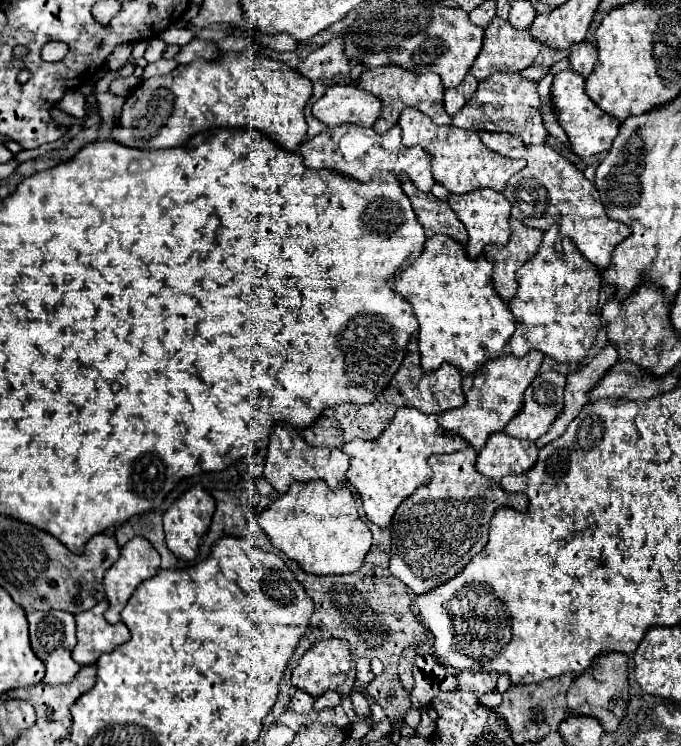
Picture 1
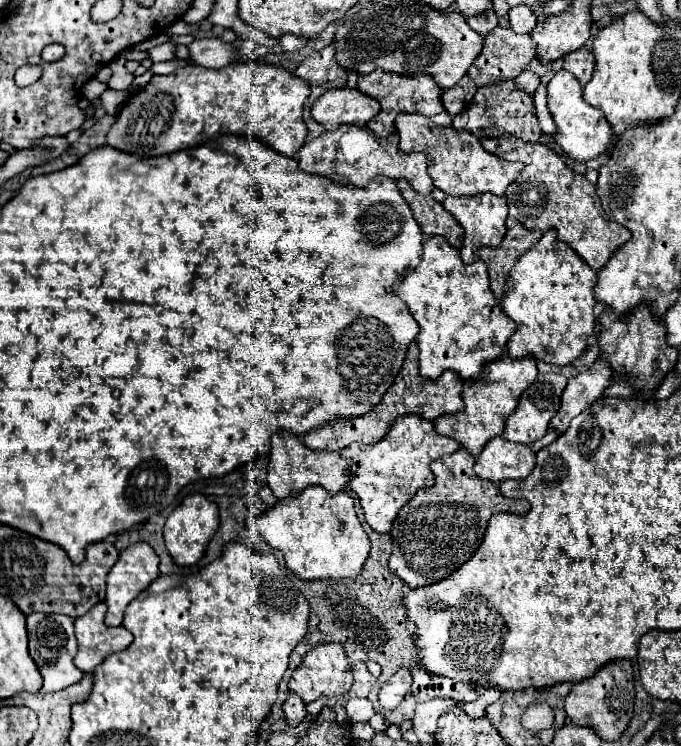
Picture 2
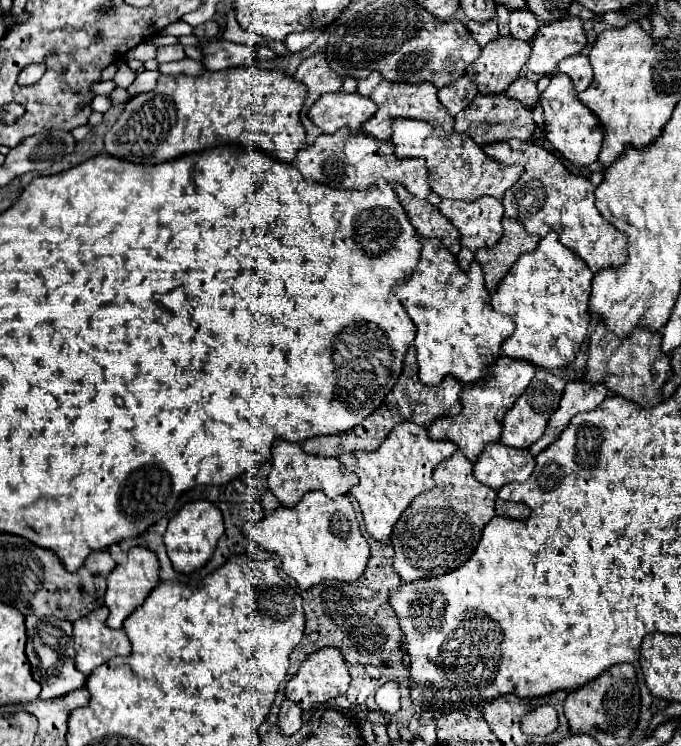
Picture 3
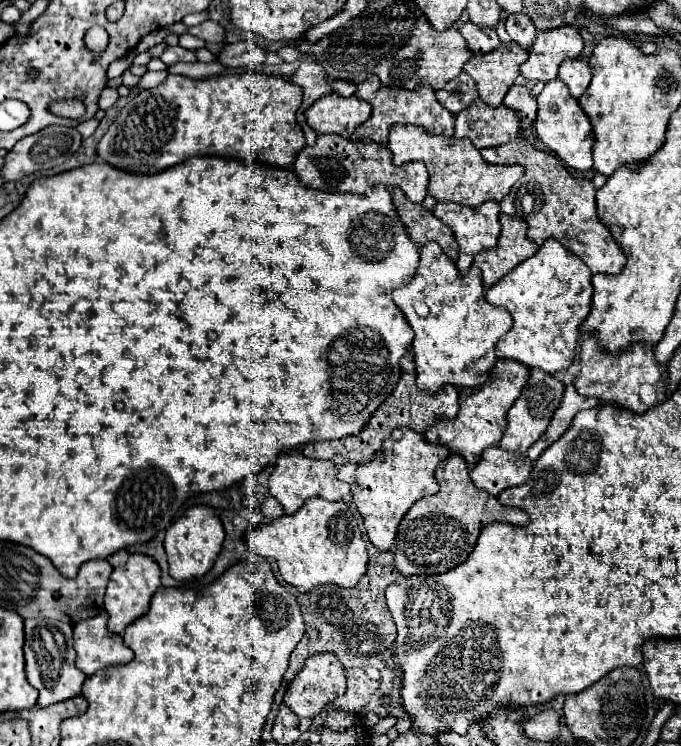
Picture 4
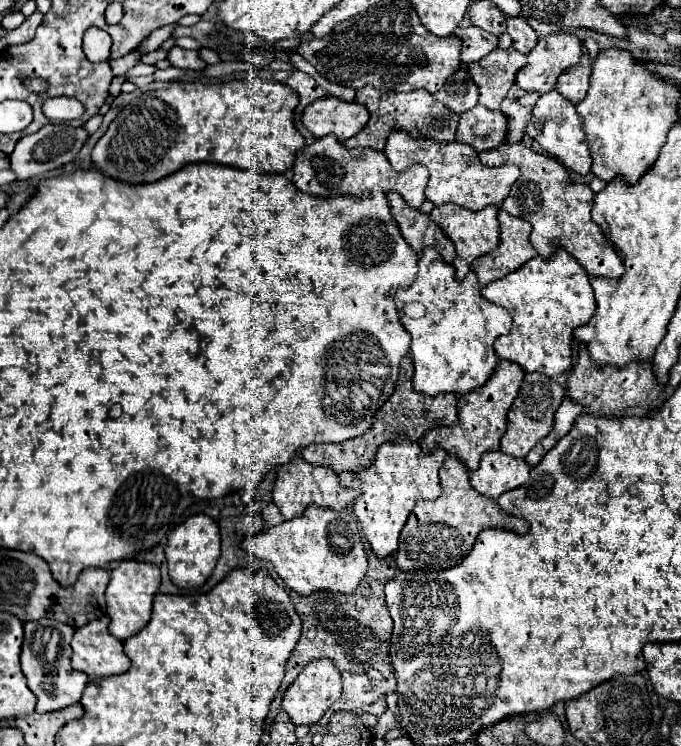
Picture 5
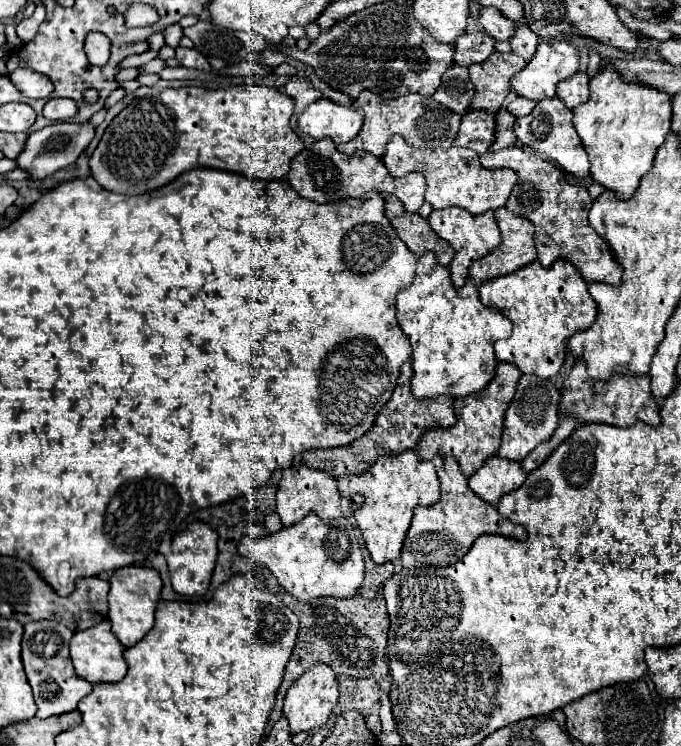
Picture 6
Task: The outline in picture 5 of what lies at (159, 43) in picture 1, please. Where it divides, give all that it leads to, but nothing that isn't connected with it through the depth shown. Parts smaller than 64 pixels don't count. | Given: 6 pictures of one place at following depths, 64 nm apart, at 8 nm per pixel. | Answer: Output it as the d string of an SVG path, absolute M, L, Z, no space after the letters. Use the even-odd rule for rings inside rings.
M174 46L170 50L168 60L176 68L190 68L190 70L204 70L206 68L206 62L198 56L198 50L184 50L180 46Z

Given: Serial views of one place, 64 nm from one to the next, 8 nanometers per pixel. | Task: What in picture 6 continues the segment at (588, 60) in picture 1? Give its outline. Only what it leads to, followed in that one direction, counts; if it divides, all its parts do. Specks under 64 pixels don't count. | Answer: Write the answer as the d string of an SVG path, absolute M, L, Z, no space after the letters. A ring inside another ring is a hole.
M576 72L572 78L560 82L560 86L556 88L556 96L568 110L584 104L588 100L588 76L584 72Z

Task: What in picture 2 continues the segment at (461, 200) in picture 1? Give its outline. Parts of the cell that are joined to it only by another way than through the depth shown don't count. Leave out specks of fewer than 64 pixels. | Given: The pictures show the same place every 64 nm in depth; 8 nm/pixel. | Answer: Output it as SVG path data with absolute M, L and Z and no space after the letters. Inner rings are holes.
M478 194L472 198L452 198L448 196L442 202L444 210L448 210L456 222L464 228L464 242L462 242L462 262L472 264L476 260L476 254L482 246L498 246L506 234L506 216L508 216L508 206L504 202L504 196L494 196L494 194Z

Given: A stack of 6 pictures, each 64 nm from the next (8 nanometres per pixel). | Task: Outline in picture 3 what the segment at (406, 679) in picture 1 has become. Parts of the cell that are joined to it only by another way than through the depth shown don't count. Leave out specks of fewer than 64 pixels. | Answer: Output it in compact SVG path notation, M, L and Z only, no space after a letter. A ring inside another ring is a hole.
M386 682L376 692L376 704L380 706L382 712L390 712L390 714L397 712L400 706L400 687L398 682Z

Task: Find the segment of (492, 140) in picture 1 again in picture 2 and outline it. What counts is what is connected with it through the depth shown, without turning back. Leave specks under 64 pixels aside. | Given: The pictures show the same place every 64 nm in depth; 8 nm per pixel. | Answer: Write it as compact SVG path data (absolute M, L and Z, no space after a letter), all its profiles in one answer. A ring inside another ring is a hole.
M486 138L482 146L486 152L498 158L524 162L524 170L506 190L508 216L518 220L528 230L556 230L560 240L576 250L576 254L586 260L592 270L598 272L610 260L610 256L631 238L630 230L606 218L594 186L582 174L572 172L548 146L516 142L516 138Z

